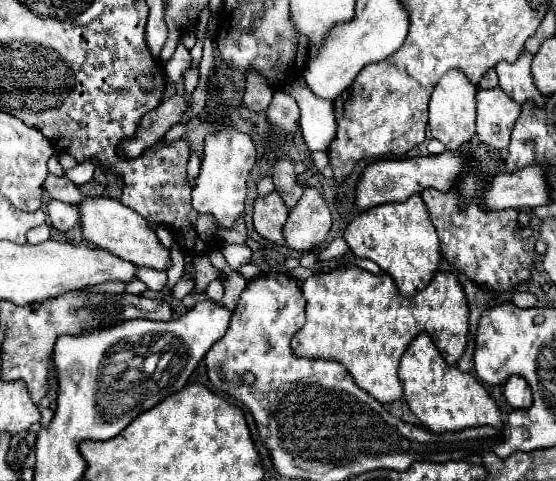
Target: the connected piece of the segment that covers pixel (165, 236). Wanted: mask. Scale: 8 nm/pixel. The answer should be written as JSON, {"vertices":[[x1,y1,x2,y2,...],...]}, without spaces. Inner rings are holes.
{"vertices":[[158,226,156,228,156,234,161,243,168,249,170,249,176,241,175,234,170,228]]}

